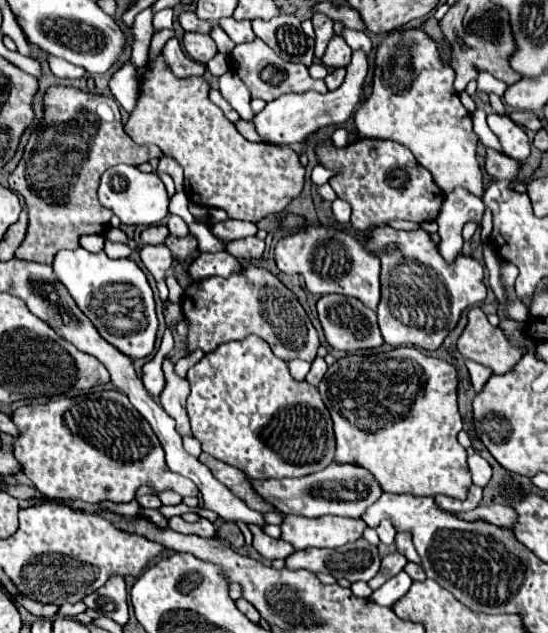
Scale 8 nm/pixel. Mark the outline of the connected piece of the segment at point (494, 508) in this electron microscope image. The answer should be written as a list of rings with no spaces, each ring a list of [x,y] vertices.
[[[479,505],[477,509],[463,513],[461,517],[467,517],[467,519],[477,519],[477,517],[481,517],[481,519],[491,521],[491,523],[501,525],[501,527],[513,527],[513,523],[515,523],[515,519],[517,519],[515,511],[513,511],[511,507],[503,507],[503,505],[489,505],[489,507]]]

